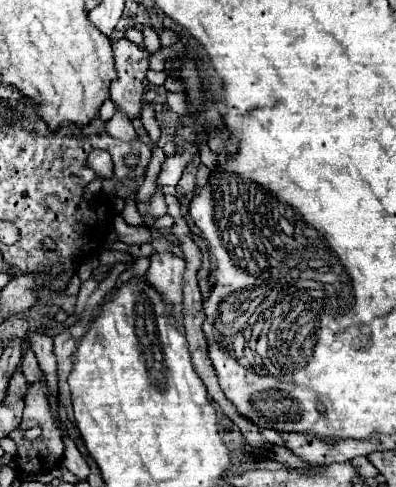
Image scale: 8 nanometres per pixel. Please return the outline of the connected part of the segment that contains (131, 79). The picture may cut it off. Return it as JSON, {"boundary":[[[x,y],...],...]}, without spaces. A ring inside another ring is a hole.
{"boundary":[[[124,35],[112,43],[118,77],[110,85],[110,99],[128,113],[130,119],[140,115],[142,103],[142,79],[148,71],[148,51],[138,49]]]}

